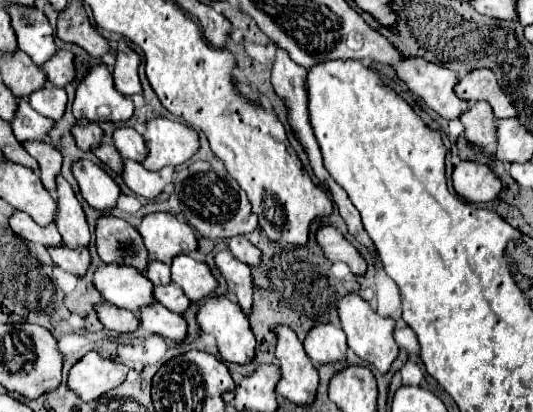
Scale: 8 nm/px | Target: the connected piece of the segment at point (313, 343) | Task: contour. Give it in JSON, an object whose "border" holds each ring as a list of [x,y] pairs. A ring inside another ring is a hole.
{"border":[[[328,323],[328,325],[318,325],[316,329],[310,329],[304,341],[304,349],[316,365],[328,365],[328,363],[332,365],[346,359],[348,343],[346,343],[344,331]]]}

